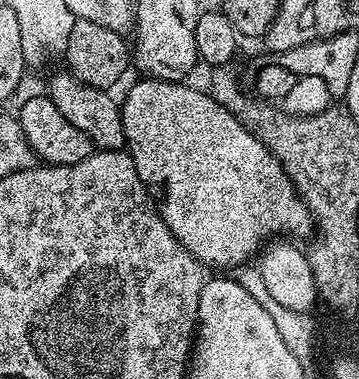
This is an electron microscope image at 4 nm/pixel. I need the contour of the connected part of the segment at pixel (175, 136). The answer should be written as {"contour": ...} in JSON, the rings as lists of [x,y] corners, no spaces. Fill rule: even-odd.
{"contour":[[[138,80],[142,81],[136,82],[120,101],[126,149],[136,163],[140,179],[150,187],[162,185],[160,212],[164,223],[199,265],[218,269],[214,271],[235,270],[245,266],[249,262],[246,260],[253,258],[271,239],[288,235],[284,233],[298,237],[311,232],[310,213],[282,164],[209,92],[201,93],[190,83]]]}

